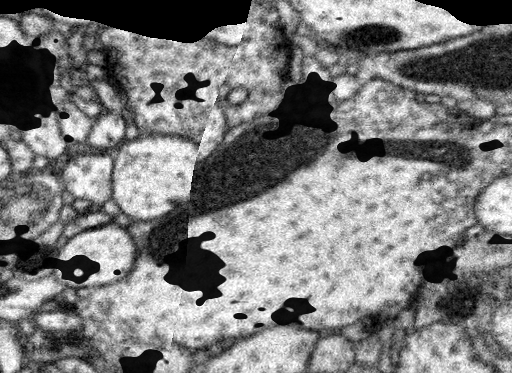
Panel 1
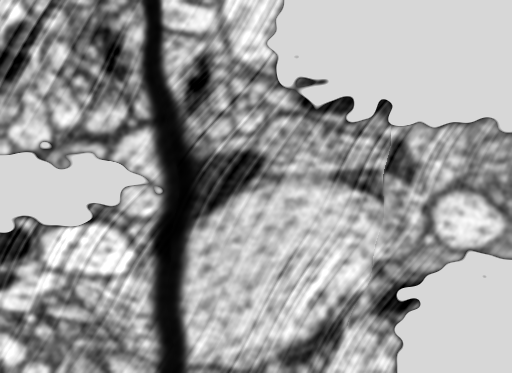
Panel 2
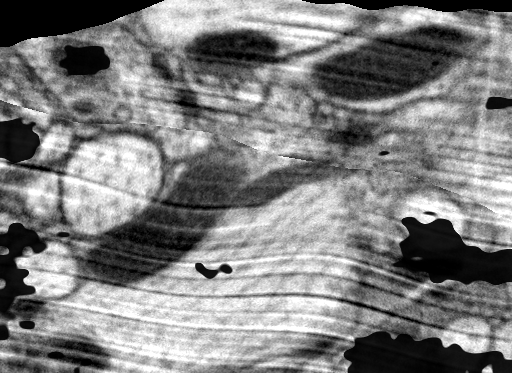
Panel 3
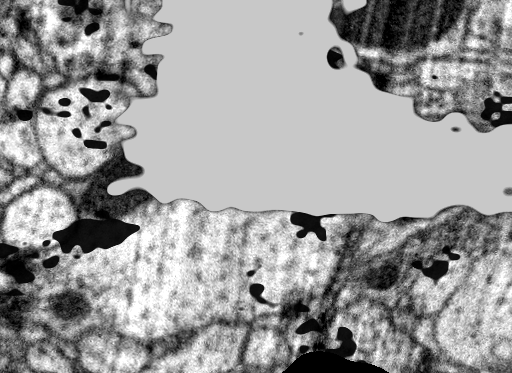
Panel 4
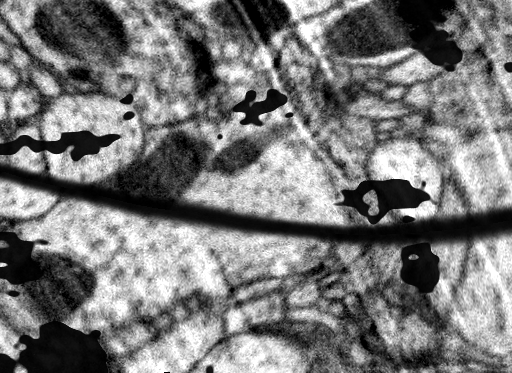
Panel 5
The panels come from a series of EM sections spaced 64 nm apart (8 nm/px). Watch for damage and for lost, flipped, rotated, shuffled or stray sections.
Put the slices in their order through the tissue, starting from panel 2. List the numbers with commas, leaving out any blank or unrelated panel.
2, 1, 4, 3, 5

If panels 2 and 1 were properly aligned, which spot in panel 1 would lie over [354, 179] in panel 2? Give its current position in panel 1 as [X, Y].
[428, 151]

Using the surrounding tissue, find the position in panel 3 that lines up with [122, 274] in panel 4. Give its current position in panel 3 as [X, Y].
[127, 327]

